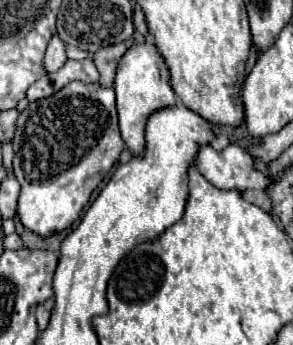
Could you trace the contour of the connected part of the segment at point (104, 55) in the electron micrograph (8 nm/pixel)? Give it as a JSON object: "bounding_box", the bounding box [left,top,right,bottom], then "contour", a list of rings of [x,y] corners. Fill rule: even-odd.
{"bounding_box":[94,43,128,87],"contour":[[[118,43],[118,45],[102,47],[100,51],[94,53],[94,65],[100,73],[100,85],[102,87],[112,87],[114,73],[116,73],[116,63],[120,61],[120,55],[124,55],[126,49],[128,49],[126,43]]]}

